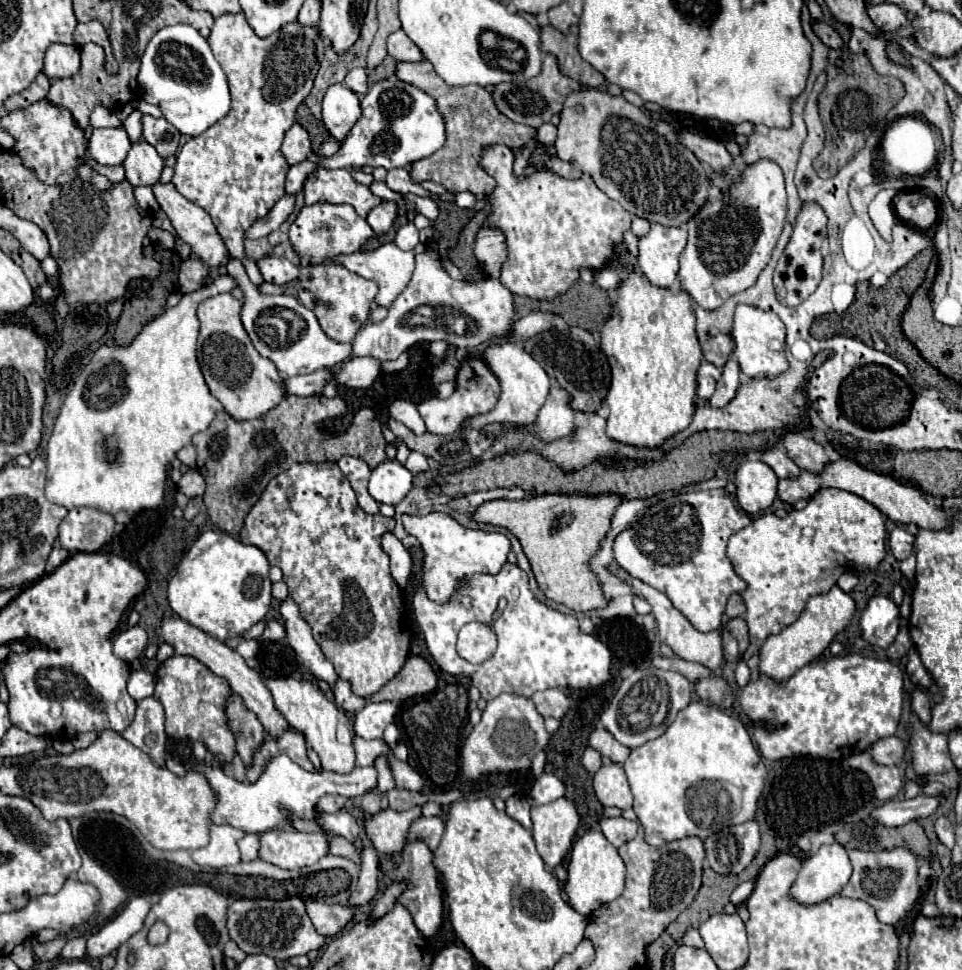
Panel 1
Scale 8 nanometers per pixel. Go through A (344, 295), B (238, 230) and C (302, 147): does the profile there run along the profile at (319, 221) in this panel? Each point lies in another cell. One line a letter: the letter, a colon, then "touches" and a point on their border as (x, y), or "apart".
A: touches (316, 262)
B: apart
C: apart

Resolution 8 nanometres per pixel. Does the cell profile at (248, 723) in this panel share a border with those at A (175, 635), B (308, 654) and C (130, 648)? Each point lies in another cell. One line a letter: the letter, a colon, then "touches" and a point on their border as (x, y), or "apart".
A: touches (251, 710)
B: apart
C: apart

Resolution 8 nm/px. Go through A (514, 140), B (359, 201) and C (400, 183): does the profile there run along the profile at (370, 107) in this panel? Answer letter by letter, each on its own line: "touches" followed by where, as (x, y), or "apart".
A: touches (436, 109)
B: touches (334, 168)
C: touches (396, 167)

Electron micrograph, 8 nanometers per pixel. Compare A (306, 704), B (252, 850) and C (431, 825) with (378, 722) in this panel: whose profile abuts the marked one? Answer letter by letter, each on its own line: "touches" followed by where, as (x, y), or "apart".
A: touches (352, 726)
B: apart
C: apart

